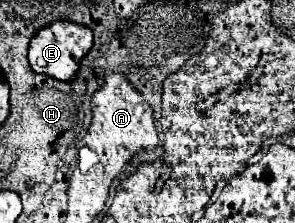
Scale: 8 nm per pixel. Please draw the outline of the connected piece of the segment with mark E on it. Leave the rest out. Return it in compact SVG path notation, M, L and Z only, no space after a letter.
M53 22L45 28L41 28L31 44L29 44L29 64L33 72L47 74L51 78L57 78L61 82L71 82L77 76L79 60L91 50L93 46L93 34L87 26L75 24L75 22Z

